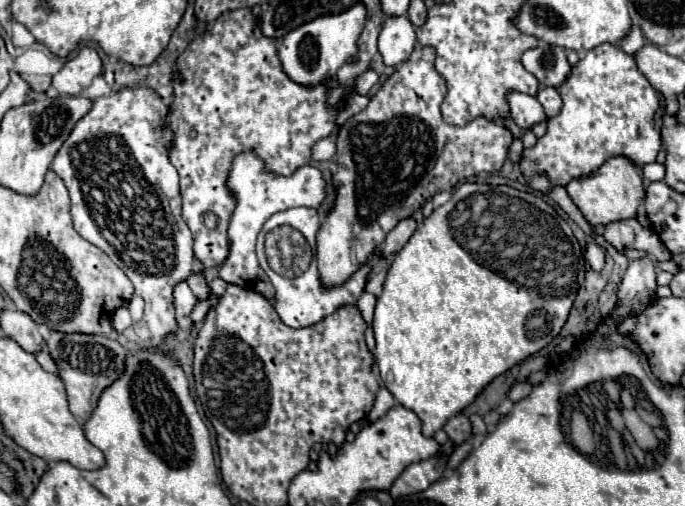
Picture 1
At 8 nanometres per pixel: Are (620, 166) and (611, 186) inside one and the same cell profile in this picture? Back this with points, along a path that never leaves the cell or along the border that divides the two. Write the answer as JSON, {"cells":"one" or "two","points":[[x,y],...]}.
{"cells":"one","points":[[620,176]]}

